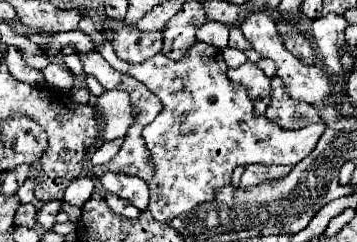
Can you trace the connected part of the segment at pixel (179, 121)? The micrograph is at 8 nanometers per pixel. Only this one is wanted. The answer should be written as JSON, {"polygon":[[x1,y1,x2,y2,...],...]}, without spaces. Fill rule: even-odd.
{"polygon":[[83,17,83,21,79,23,79,29,91,37,91,41,95,43,95,51,99,51,111,67,145,83,149,87,149,91,155,93,163,103,163,111,155,117,155,121,151,121,143,129,143,139,147,143,147,149,151,151,151,157,155,163,155,179,149,181,149,191,151,191,149,211,161,223,171,223,177,215,187,213,187,211,199,207,201,203,215,199,215,191,221,187,227,187,231,183,231,175,233,175,235,167,247,167,251,163,257,163,257,165,297,165,301,159,305,159,313,151,321,133,325,131,323,123,309,125,309,127,295,129,295,131,285,131,281,127,275,127,271,123,271,119,267,119,265,115,255,115,255,109,253,109,251,99,247,97,247,91,239,85,233,85,227,79,227,65,221,57,221,51,213,45,197,41,193,47,187,49,187,55,177,61,167,59,167,55,163,55,163,53,157,53,142,63,123,63,115,55,115,49,111,47,111,41,107,41,105,33,95,29,91,17]]}

